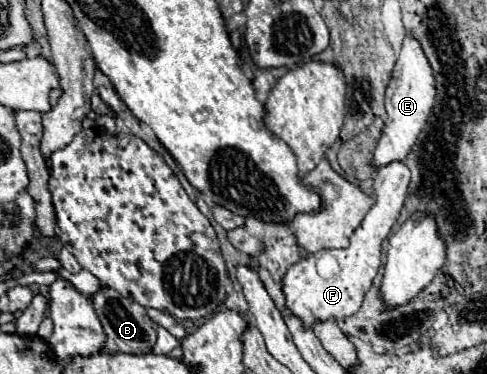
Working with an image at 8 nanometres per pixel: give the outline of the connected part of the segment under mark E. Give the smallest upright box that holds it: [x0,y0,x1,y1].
[371,37,435,169]

